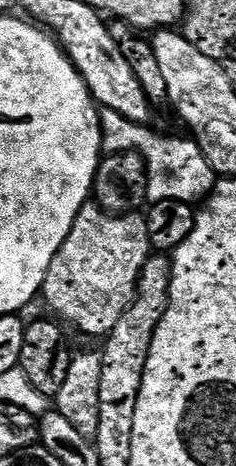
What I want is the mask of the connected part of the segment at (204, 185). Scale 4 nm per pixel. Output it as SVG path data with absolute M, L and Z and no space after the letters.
M101 111L101 149L106 154L134 151L145 162L145 179L148 185L146 200L150 204L159 201L183 201L196 204L213 187L215 173L203 157L200 145L193 137L164 139L152 131L152 126L132 123L127 117L119 117L114 111Z

